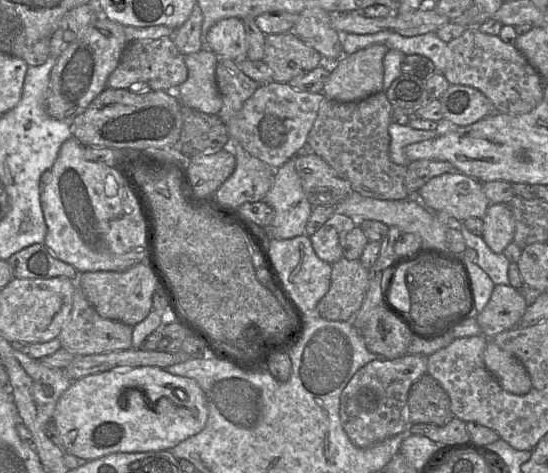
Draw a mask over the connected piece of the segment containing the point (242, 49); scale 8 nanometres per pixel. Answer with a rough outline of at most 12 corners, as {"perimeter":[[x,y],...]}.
{"perimeter":[[231,17],[216,22],[207,46],[220,59],[246,58],[244,23]]}

